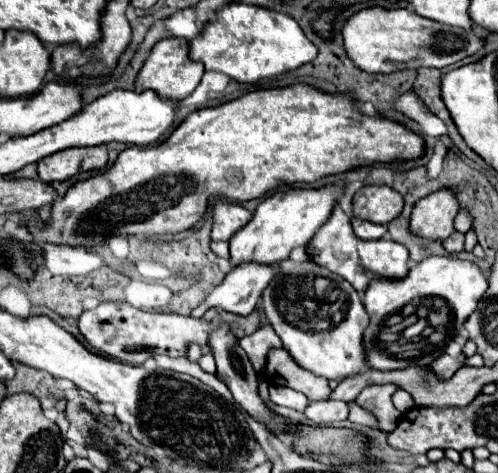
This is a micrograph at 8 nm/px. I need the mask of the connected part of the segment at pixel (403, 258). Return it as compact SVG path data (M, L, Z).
M338 204L332 210L330 220L310 240L308 254L312 256L312 260L316 264L320 264L320 266L328 268L330 272L348 280L356 288L356 292L360 292L360 294L368 288L368 284L374 278L398 280L402 276L408 276L408 250L406 250L406 246L402 246L394 240L388 240L388 238L370 240L370 242L360 240L350 226L350 218L346 216L346 212Z

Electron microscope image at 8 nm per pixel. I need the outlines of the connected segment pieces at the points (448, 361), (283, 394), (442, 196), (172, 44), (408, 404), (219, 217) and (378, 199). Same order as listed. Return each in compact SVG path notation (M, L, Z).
M442 354L438 360L434 360L430 366L432 366L432 370L436 372L436 376L440 378L440 380L448 380L448 378L452 378L452 374L456 372L456 370L460 370L462 366L466 364L466 356L464 354L460 354L458 358L452 358L452 356L448 356L448 354Z
M270 386L270 400L278 406L288 406L300 412L304 412L306 406L310 404L310 400L302 392L296 392L286 386Z
M440 188L414 204L410 230L416 236L444 240L454 232L454 218L460 210L456 194L450 188Z
M164 38L154 48L148 60L144 62L138 78L136 78L136 90L156 90L160 96L182 100L188 94L194 92L194 88L200 84L204 74L204 64L190 60L190 42L186 38Z
M396 390L394 396L392 396L392 402L396 404L396 408L400 412L408 412L410 408L414 408L414 400L412 400L412 396L406 390Z
M216 200L214 202L214 226L212 226L212 240L214 242L228 242L240 228L244 228L252 218L244 206L236 202Z
M362 186L352 200L352 214L356 218L388 224L402 212L402 196L388 186Z

